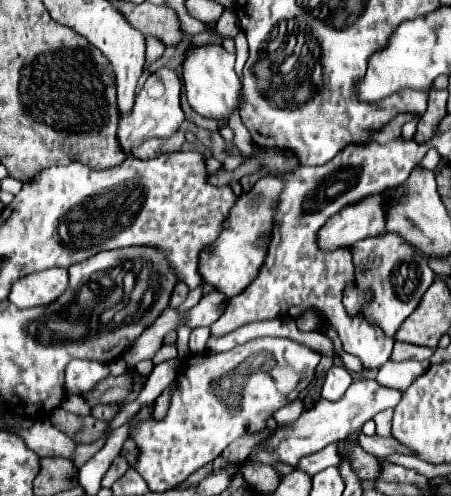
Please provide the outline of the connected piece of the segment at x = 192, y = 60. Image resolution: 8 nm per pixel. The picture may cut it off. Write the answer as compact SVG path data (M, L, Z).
M201 46L189 48L183 60L183 82L189 106L203 118L213 118L217 122L227 120L241 106L241 80L233 70L235 54L225 52L223 46Z

